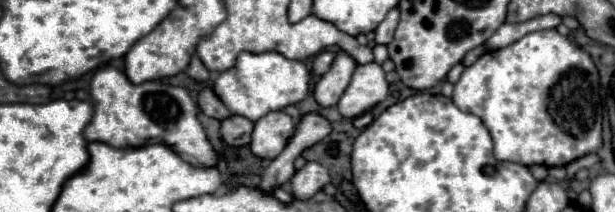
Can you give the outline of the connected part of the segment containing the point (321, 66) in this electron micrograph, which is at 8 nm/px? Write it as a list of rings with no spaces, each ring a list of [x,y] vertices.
[[[327,50],[321,52],[321,54],[317,54],[315,60],[313,60],[313,74],[315,76],[323,76],[329,70],[333,58],[335,58],[335,54],[333,52],[327,52]]]

